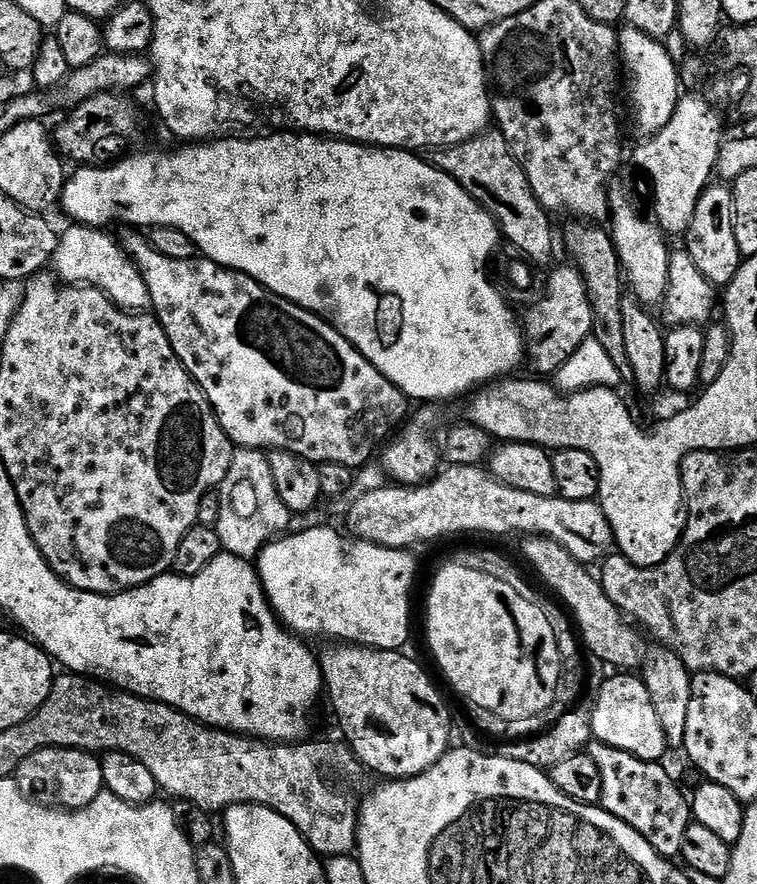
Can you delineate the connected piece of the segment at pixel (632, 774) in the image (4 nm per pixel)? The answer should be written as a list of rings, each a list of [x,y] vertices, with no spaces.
[[[637,756],[628,759],[628,825],[638,830],[657,854],[676,858],[680,856],[686,830],[693,823],[692,809],[689,797],[680,793],[664,766],[660,762],[639,760]]]

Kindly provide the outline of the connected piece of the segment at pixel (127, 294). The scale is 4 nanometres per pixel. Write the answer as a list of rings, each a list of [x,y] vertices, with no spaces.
[[[72,226],[59,233],[60,244],[56,247],[54,269],[68,286],[87,286],[104,293],[117,308],[140,314],[151,305],[150,290],[138,270],[119,243],[107,236],[107,231],[91,226]]]

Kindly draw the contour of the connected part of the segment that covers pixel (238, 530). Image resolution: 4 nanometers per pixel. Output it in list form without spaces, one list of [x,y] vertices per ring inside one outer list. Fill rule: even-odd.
[[[242,448],[233,451],[232,465],[220,484],[218,495],[220,517],[214,523],[214,529],[220,537],[223,551],[234,556],[257,557],[264,545],[287,533],[288,523],[294,520],[294,513],[282,498],[278,498],[278,490],[268,473],[268,461],[260,450]]]

